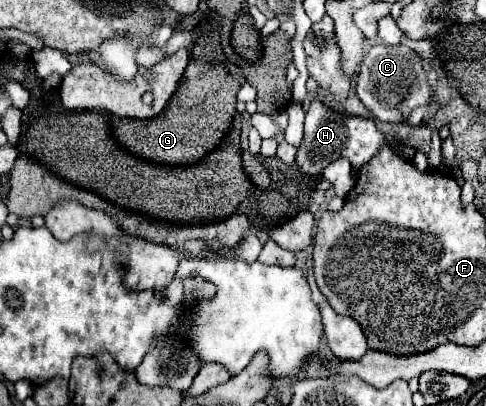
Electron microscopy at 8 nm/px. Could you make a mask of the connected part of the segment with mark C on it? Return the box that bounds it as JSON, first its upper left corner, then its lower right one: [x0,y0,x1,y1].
[357,46,431,122]

